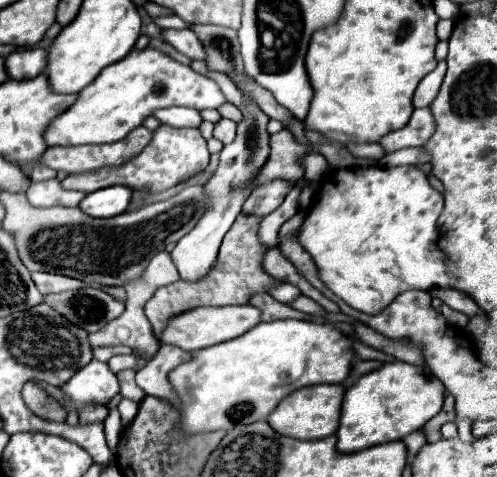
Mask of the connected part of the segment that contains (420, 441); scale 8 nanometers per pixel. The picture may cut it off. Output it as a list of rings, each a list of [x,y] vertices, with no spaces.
[[[424,430],[412,432],[410,436],[406,436],[406,438],[404,438],[404,442],[406,442],[408,452],[410,452],[410,458],[412,458],[412,456],[416,456],[416,454],[418,454],[418,450],[426,444],[426,434],[424,434]]]

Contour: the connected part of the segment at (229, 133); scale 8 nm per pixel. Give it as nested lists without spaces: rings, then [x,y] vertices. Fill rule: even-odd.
[[[222,118],[214,128],[214,138],[218,138],[226,146],[226,144],[230,144],[234,140],[234,136],[236,136],[236,124],[232,120]]]

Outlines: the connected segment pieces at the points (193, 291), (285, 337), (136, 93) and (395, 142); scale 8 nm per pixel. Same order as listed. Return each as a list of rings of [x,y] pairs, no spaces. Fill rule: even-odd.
[[[240,214],[236,218],[236,222],[232,224],[232,228],[228,230],[228,234],[224,236],[224,242],[218,252],[218,260],[204,280],[198,280],[194,284],[178,280],[170,286],[162,286],[154,292],[154,296],[144,306],[144,312],[152,324],[152,332],[156,338],[164,332],[164,328],[168,326],[168,320],[182,312],[188,312],[198,306],[246,304],[250,294],[266,292],[266,288],[270,284],[278,284],[278,280],[270,278],[262,270],[262,254],[266,252],[266,248],[262,244],[258,244],[258,224],[260,224],[260,218]]]
[[[260,322],[234,340],[192,352],[190,362],[170,372],[170,382],[182,400],[182,428],[212,432],[264,420],[280,400],[304,384],[342,384],[350,376],[354,356],[354,340],[332,324]]]
[[[156,48],[130,50],[130,54],[108,68],[88,84],[72,108],[58,116],[46,130],[48,146],[80,146],[80,144],[110,144],[118,142],[128,132],[138,128],[148,116],[160,108],[186,106],[186,108],[212,108],[218,110],[226,104],[226,98],[218,84],[190,66],[172,60],[168,54]]]
[[[418,108],[410,122],[400,128],[400,130],[394,130],[390,134],[386,134],[380,144],[384,146],[384,150],[390,154],[394,150],[400,150],[400,148],[410,148],[410,146],[424,146],[430,136],[434,134],[434,120],[432,120],[432,112],[430,108]]]

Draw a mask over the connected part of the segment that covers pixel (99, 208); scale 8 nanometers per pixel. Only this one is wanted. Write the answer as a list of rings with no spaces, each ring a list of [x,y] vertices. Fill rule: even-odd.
[[[108,186],[88,194],[80,208],[94,218],[114,218],[128,210],[132,190],[128,186]]]

